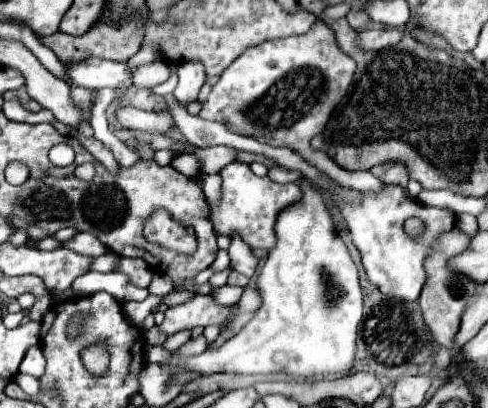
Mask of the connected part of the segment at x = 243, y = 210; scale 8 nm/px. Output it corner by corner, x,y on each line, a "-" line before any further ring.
231,162
221,172
223,178
223,198
215,206
211,206
211,222
217,234
233,236
239,234
243,242
247,242
251,248
263,248
271,250
275,246
275,220
277,214
287,208
289,204
297,202
301,196
301,190
297,184
277,184
269,176
261,178
251,172
251,168
243,162

